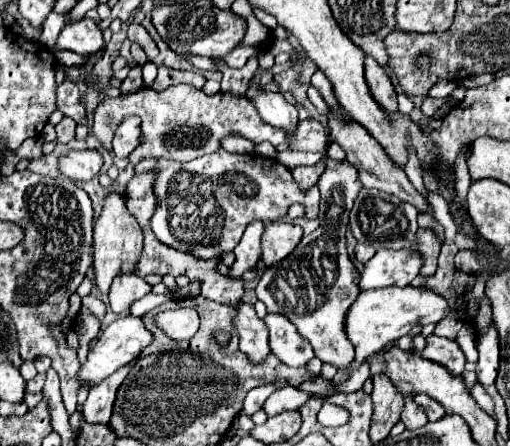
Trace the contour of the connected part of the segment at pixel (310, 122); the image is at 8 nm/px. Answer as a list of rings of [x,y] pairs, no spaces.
[[[305,119],[297,125],[296,134],[290,140],[293,151],[325,151],[329,145],[325,125],[317,119]]]

